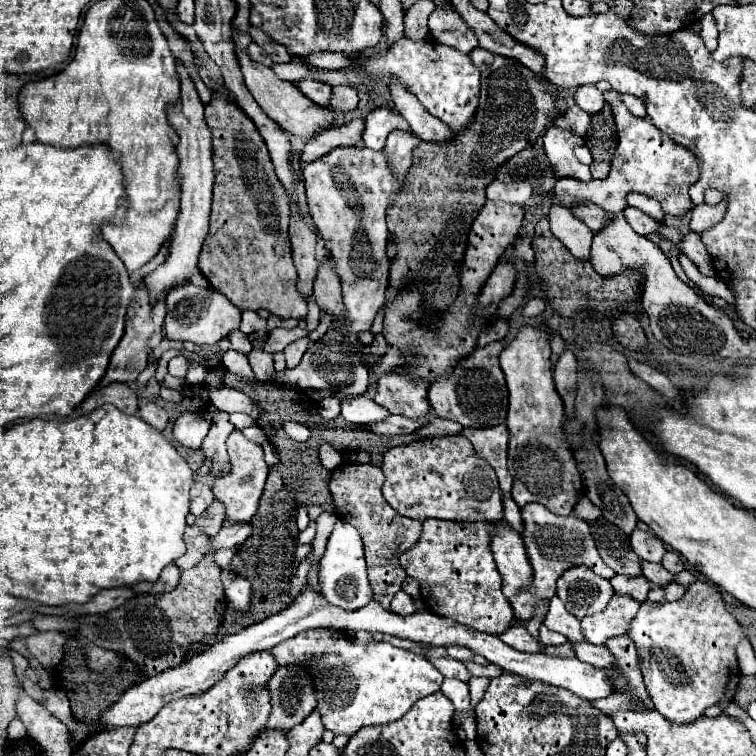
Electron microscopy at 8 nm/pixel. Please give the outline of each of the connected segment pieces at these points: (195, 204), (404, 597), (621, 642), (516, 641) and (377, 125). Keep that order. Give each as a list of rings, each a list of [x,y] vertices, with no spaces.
[[[177,63],[177,75],[181,79],[181,99],[179,103],[169,109],[169,123],[179,133],[179,217],[173,229],[173,235],[169,239],[169,253],[165,261],[149,275],[143,277],[143,285],[149,291],[151,305],[161,301],[163,295],[167,295],[171,289],[189,285],[189,277],[199,273],[199,253],[203,247],[203,241],[209,233],[209,211],[211,211],[211,187],[213,187],[213,163],[211,163],[211,133],[207,129],[205,117],[203,117],[203,105],[199,101],[199,95],[195,91],[195,85],[191,81],[191,75],[187,69]]]
[[[399,591],[393,601],[391,601],[391,611],[393,613],[399,613],[399,615],[411,615],[415,613],[415,605],[413,605],[413,599],[405,593],[405,591]]]
[[[619,635],[607,641],[607,649],[615,657],[615,665],[609,669],[603,669],[607,677],[611,677],[611,685],[615,685],[613,691],[617,693],[627,693],[635,701],[643,705],[643,709],[653,711],[653,701],[643,685],[641,669],[639,669],[639,657],[635,643],[631,641],[629,635]]]
[[[513,625],[507,633],[501,635],[501,641],[505,641],[509,647],[517,649],[517,651],[525,651],[525,653],[541,653],[543,645],[537,637],[533,637],[525,625]]]
[[[379,107],[371,111],[365,119],[365,131],[363,131],[365,147],[375,151],[383,149],[385,139],[393,129],[409,129],[409,123],[389,107]]]

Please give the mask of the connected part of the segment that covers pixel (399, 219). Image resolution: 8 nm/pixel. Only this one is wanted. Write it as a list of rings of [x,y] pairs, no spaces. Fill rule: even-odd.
[[[475,47],[469,57],[473,65],[481,71],[481,95],[471,123],[463,131],[455,131],[455,137],[451,137],[451,141],[423,141],[413,149],[413,165],[407,173],[407,183],[403,191],[395,197],[393,205],[387,209],[387,227],[395,245],[395,259],[389,269],[389,287],[393,291],[417,289],[423,295],[425,313],[417,321],[421,327],[431,331],[439,329],[441,313],[449,309],[459,293],[459,273],[467,251],[467,235],[477,213],[487,201],[485,187],[493,183],[495,169],[499,169],[503,161],[515,157],[519,151],[535,145],[543,137],[545,127],[553,125],[553,121],[563,115],[563,111],[559,111],[557,107],[557,97],[545,91],[537,75],[523,63],[503,55],[495,55],[481,47]]]

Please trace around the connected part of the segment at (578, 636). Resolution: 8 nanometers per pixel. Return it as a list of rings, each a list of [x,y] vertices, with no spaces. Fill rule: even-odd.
[[[553,597],[549,601],[549,613],[543,621],[551,631],[557,631],[557,633],[563,633],[569,641],[583,641],[583,633],[581,633],[581,627],[579,627],[579,619],[573,617],[565,605],[561,603],[559,597]]]

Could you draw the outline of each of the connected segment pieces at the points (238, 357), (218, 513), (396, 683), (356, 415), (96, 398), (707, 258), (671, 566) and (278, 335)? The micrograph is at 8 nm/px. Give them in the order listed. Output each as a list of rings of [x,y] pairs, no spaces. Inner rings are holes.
[[[230,349],[224,353],[221,363],[229,372],[241,374],[242,377],[250,381],[258,381],[253,374],[247,356],[244,354]]]
[[[214,501],[211,507],[196,517],[195,523],[200,526],[205,532],[209,532],[211,537],[215,537],[222,529],[222,523],[225,518],[225,506],[219,501]]]
[[[305,631],[271,649],[279,665],[307,663],[315,675],[317,709],[325,729],[335,735],[353,735],[367,725],[385,725],[401,719],[415,701],[435,693],[443,675],[423,655],[394,647],[385,641],[355,643],[339,631]]]
[[[343,397],[341,399],[341,417],[355,425],[367,425],[369,421],[383,421],[391,413],[377,405],[373,399],[361,397]]]
[[[111,383],[107,387],[103,387],[103,389],[93,391],[81,403],[81,409],[83,409],[83,413],[91,413],[93,409],[101,407],[103,403],[111,403],[111,405],[119,407],[127,415],[135,415],[137,409],[139,409],[139,399],[137,399],[135,391],[125,383]]]
[[[689,232],[686,234],[677,248],[680,252],[685,253],[689,259],[693,259],[693,263],[699,267],[699,271],[703,275],[709,275],[709,277],[715,275],[715,269],[711,265],[711,255],[707,253],[699,233]]]
[[[667,551],[665,557],[663,557],[663,561],[661,561],[661,565],[663,565],[669,573],[679,573],[679,571],[685,569],[683,561],[679,559],[679,555],[677,555],[675,551]]]
[[[295,327],[295,329],[273,329],[269,333],[269,339],[265,341],[263,349],[269,351],[269,353],[277,353],[277,351],[283,351],[289,343],[301,339],[301,337],[307,337],[309,331],[301,329],[301,327]]]

